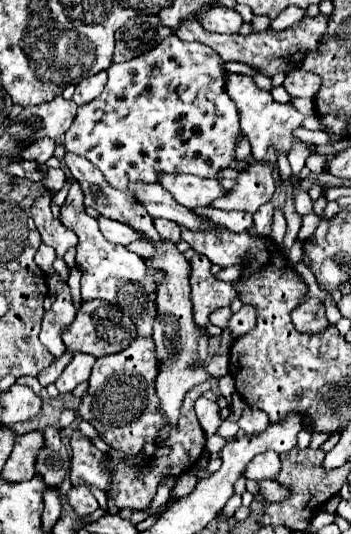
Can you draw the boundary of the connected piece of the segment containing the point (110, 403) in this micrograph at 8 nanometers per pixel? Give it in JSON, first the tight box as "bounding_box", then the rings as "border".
{"bounding_box":[77,338,211,510],"border":[[[137,338],[137,342],[133,342],[133,346],[127,346],[123,352],[97,358],[89,376],[89,388],[77,408],[79,418],[93,424],[101,438],[111,446],[111,452],[107,452],[109,464],[105,466],[111,472],[107,498],[115,500],[115,506],[119,510],[147,510],[153,496],[157,494],[157,486],[161,484],[161,480],[169,476],[177,478],[189,472],[205,450],[207,438],[203,428],[199,426],[193,404],[201,394],[211,389],[211,383],[199,384],[185,394],[185,400],[181,404],[181,418],[175,430],[171,430],[169,436],[159,442],[163,448],[169,448],[169,454],[149,460],[139,458],[147,442],[157,446],[157,434],[169,424],[167,416],[159,408],[159,398],[155,394],[157,374],[159,366],[155,358],[153,338]]]}

